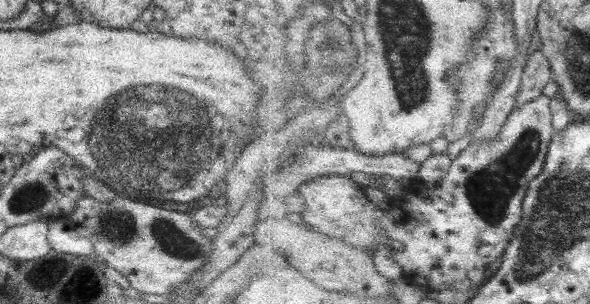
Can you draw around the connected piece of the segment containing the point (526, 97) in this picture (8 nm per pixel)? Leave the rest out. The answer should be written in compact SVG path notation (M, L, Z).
M542 47L536 50L536 53L530 54L530 61L525 67L522 87L517 97L517 107L521 107L523 103L528 103L542 95L546 83L553 79L551 63L544 55Z

